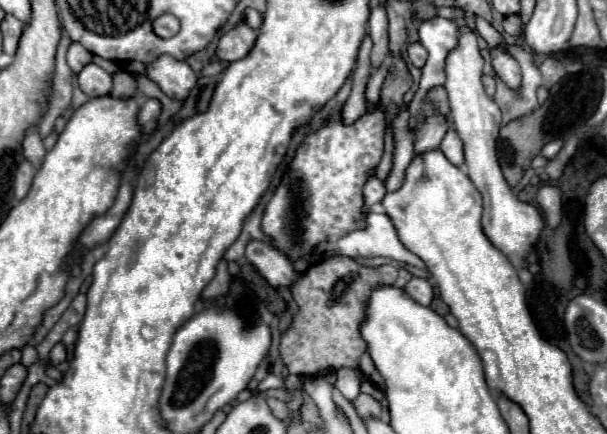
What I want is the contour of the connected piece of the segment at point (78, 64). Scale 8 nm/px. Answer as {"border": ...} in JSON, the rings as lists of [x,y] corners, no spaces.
{"border":[[[72,43],[68,49],[68,65],[74,73],[80,73],[84,69],[84,65],[88,65],[92,61],[92,53],[78,43]]]}

